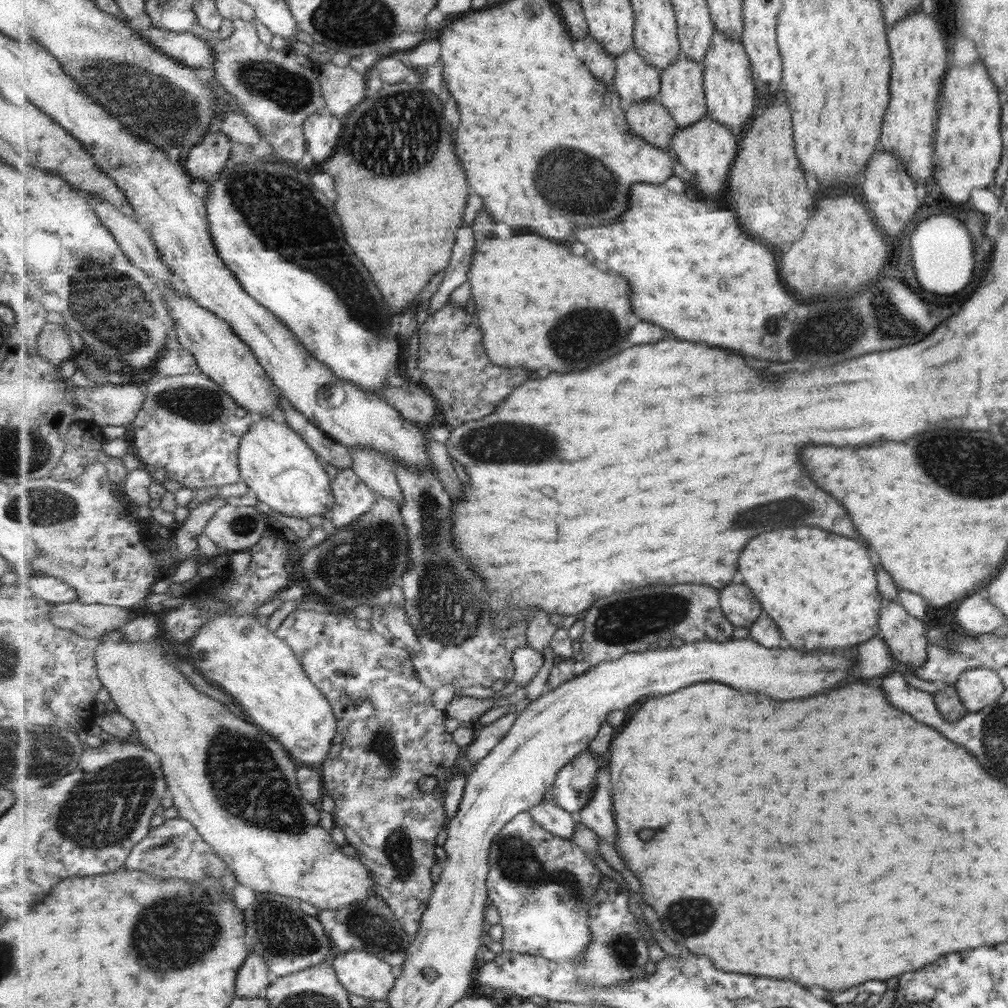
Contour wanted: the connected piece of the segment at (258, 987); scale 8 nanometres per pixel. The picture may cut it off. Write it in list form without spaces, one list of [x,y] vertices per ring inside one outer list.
[[[251,950],[237,975],[236,996],[246,999],[263,997],[263,990],[267,990],[272,985],[273,979],[273,972],[268,962]]]

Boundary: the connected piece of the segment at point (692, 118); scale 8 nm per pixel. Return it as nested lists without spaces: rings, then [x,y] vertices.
[[[682,52],[662,73],[658,101],[669,109],[678,128],[692,126],[708,115],[704,68],[703,62],[695,62]]]

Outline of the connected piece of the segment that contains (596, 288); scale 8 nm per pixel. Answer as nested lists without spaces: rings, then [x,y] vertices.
[[[539,234],[513,235],[508,239],[501,239],[495,236],[490,239],[481,238],[475,245],[468,281],[471,284],[471,291],[473,291],[470,307],[474,309],[474,312],[479,317],[480,325],[484,332],[485,350],[495,364],[505,367],[525,367],[533,372],[538,368],[543,368],[543,366],[549,366],[549,369],[555,370],[555,372],[577,372],[577,370],[585,370],[585,368],[593,366],[593,364],[601,364],[607,358],[615,356],[617,352],[633,346],[631,341],[628,340],[632,326],[627,320],[627,316],[634,313],[631,302],[631,296],[633,296],[631,282],[628,282],[624,276],[617,276],[617,274],[611,276],[601,266],[597,268],[595,264],[587,262],[587,258],[583,258],[583,256],[575,256],[575,254],[571,256],[571,250],[567,246],[563,246],[561,242]]]

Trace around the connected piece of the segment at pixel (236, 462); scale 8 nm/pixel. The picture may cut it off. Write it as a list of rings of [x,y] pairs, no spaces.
[[[151,371],[149,376],[140,376],[139,383],[147,389],[146,399],[135,425],[135,448],[139,458],[147,469],[153,473],[165,472],[166,476],[181,485],[190,488],[215,486],[217,489],[225,484],[237,484],[241,480],[240,449],[241,440],[259,420],[257,413],[243,408],[229,396],[220,384],[203,373],[165,376]]]

